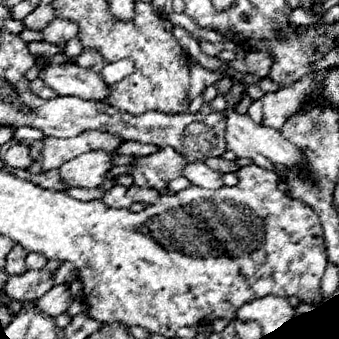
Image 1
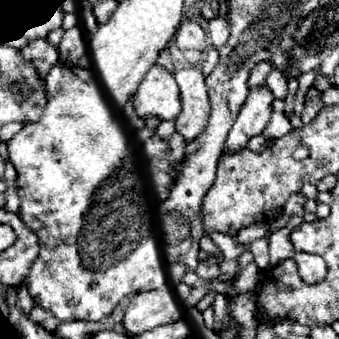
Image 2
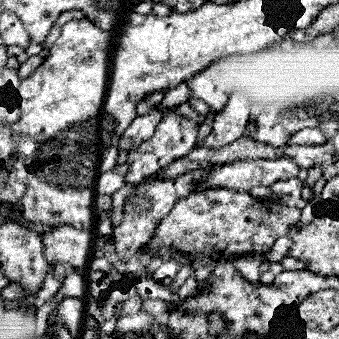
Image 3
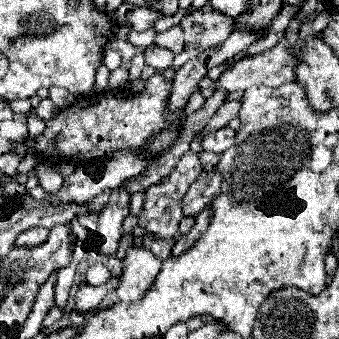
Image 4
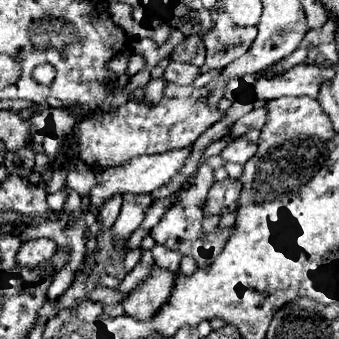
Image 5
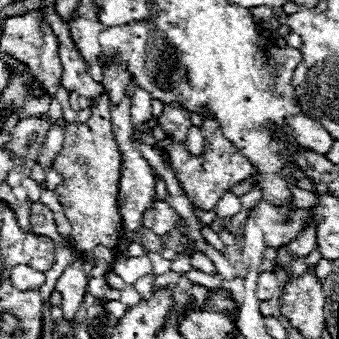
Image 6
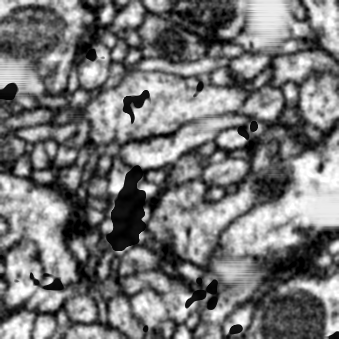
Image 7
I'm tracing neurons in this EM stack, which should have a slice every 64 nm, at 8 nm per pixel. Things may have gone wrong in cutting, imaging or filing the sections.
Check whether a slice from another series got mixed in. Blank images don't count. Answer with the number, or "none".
none

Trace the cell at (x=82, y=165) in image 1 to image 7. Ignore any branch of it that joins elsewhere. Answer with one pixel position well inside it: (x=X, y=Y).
(x=148, y=306)

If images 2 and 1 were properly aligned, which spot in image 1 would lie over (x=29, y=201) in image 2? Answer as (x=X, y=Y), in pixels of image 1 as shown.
(x=210, y=312)

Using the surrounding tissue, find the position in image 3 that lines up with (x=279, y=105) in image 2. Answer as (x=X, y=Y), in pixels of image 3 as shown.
(x=305, y=175)

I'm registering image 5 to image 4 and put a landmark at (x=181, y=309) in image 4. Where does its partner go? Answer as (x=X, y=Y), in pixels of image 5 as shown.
(x=193, y=318)

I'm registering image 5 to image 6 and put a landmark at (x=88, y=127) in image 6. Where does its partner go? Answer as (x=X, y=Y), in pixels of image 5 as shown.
(x=210, y=106)

